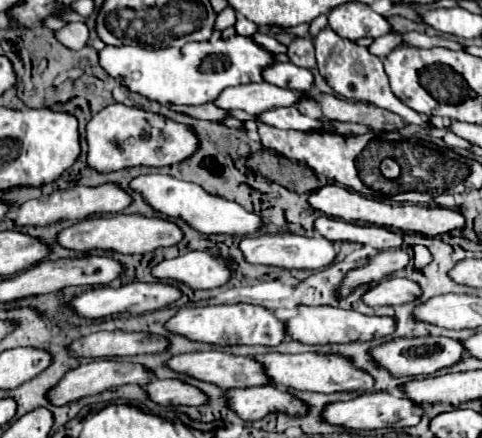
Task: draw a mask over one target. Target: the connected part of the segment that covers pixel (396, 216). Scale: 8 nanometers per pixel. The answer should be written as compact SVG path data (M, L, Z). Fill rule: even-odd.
M340 185L318 187L316 191L310 193L308 203L310 203L312 209L316 209L316 211L328 215L328 217L340 217L344 221L364 221L364 223L372 223L372 225L380 225L380 227L394 227L394 229L400 229L404 233L422 233L422 235L428 235L428 237L450 233L450 231L462 229L466 225L464 213L458 211L458 209L412 205L412 203L392 205L392 203L386 203L386 201L364 197L364 195L356 193L356 191L344 189Z

